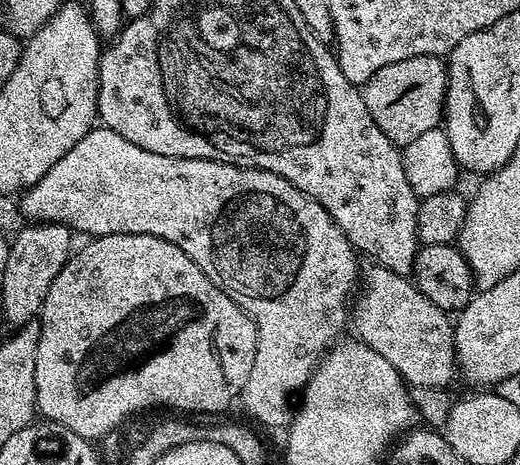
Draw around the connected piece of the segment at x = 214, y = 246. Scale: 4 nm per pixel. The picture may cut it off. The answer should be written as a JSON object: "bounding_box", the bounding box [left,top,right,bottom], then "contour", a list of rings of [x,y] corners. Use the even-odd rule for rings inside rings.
{"bounding_box":[20,127,360,426],"contour":[[[95,127],[88,135],[84,135],[84,139],[80,139],[80,143],[76,143],[76,147],[72,147],[72,151],[68,151],[68,155],[64,155],[64,159],[60,159],[60,163],[51,167],[48,175],[44,175],[44,179],[40,179],[25,190],[20,200],[25,220],[30,223],[51,221],[57,225],[67,225],[75,234],[87,233],[85,236],[90,239],[104,235],[156,235],[156,239],[168,239],[168,243],[176,243],[176,247],[180,247],[180,251],[184,251],[184,255],[188,255],[188,259],[192,259],[192,263],[196,263],[196,267],[200,267],[200,271],[204,271],[204,275],[208,275],[208,279],[212,279],[212,283],[216,283],[216,287],[220,287],[220,291],[224,291],[224,295],[228,295],[232,303],[239,305],[252,319],[252,323],[256,323],[256,359],[252,363],[252,372],[248,374],[248,383],[244,383],[240,398],[240,405],[246,408],[247,415],[251,417],[249,420],[259,421],[262,425],[289,426],[292,416],[290,396],[294,392],[295,396],[306,388],[320,358],[343,336],[342,328],[345,325],[347,328],[348,325],[348,306],[360,281],[359,254],[344,235],[344,231],[340,231],[332,215],[328,215],[328,211],[324,211],[324,207],[320,207],[316,199],[304,195],[304,191],[288,183],[288,179],[272,175],[266,169],[242,169],[238,165],[208,159],[156,155],[156,151],[144,151],[144,147],[124,139],[124,135],[116,131]]]}

